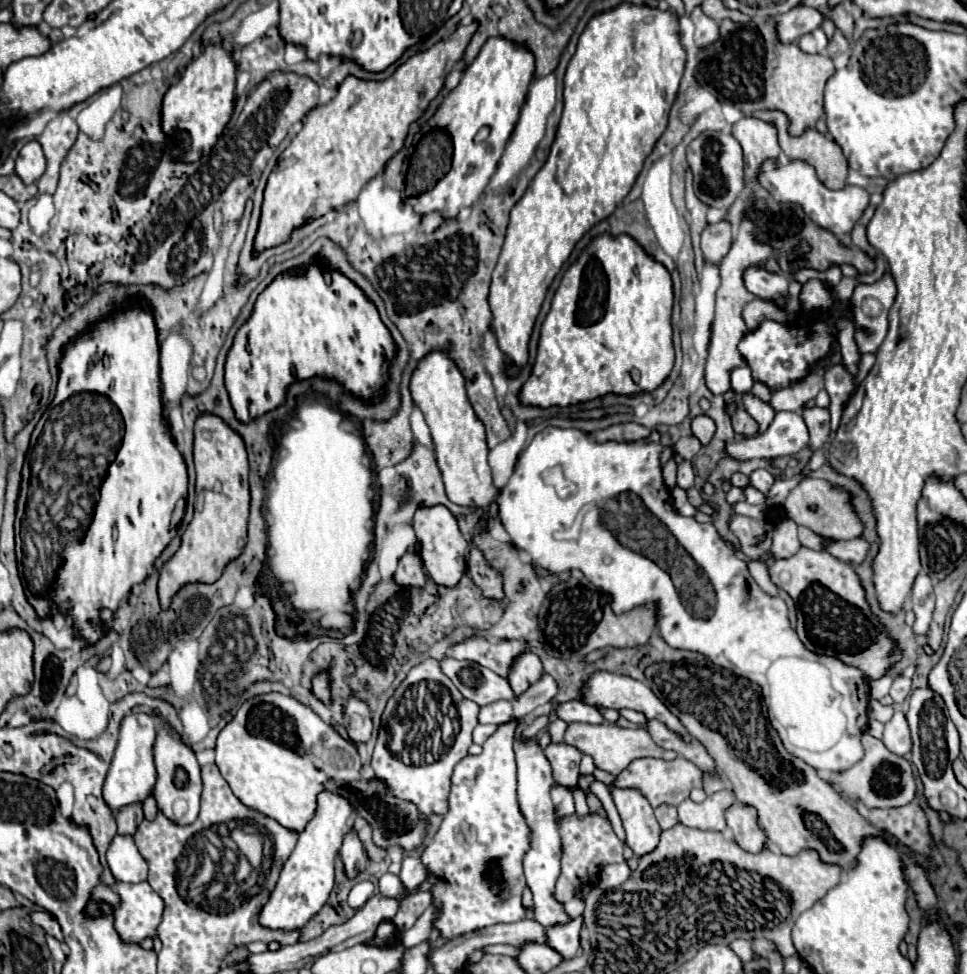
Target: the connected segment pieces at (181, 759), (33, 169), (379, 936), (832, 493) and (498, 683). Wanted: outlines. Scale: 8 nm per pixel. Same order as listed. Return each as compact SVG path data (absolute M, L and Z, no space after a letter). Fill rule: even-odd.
M160 720L156 746L154 746L154 762L158 770L156 786L154 786L154 798L158 802L158 808L174 822L178 824L190 824L198 818L200 810L200 792L202 792L202 778L200 778L200 764L196 760L196 754L188 744L180 740L178 734L172 732L172 728Z
M30 140L16 158L16 174L22 178L24 184L36 182L46 170L46 158L42 146L36 140Z
M382 922L376 930L376 936L374 940L370 940L368 944L374 944L374 946L384 946L384 944L390 944L396 940L396 928L392 922Z
M805 478L802 482L798 482L798 486L790 490L784 502L784 510L786 516L792 518L798 526L806 526L812 532L824 534L834 540L854 540L864 532L864 524L860 522L852 506L852 494L844 488L830 484L828 480ZM810 506L816 506L816 510L810 510Z
M442 658L440 668L462 692L462 696L476 702L478 706L486 706L502 698L510 700L514 696L506 678L500 678L496 672L476 662Z

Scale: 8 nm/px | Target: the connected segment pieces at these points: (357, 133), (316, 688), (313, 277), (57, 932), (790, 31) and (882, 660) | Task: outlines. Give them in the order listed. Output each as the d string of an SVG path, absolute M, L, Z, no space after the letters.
M476 22L468 26L458 24L456 30L448 38L442 38L432 48L408 58L386 80L380 80L380 82L360 80L350 74L338 86L338 94L328 104L316 106L308 112L302 130L292 138L290 146L280 154L278 164L268 178L268 184L264 190L260 228L256 234L256 252L286 242L296 226L358 198L362 186L368 180L372 180L384 168L384 164L402 148L410 124L420 118L420 114L430 104L430 100L442 90L446 76L450 74L454 62L462 58L474 32L476 32Z
M320 670L312 676L312 696L322 702L324 706L332 704L332 694L330 694L330 676L326 670Z
M310 262L306 268L294 268L278 274L256 298L252 316L238 328L234 344L226 358L226 390L238 420L248 422L284 402L286 388L294 380L312 376L336 378L348 392L364 400L378 400L388 380L386 368L396 354L396 344L380 320L376 306L344 274L332 268L320 268Z
M34 910L34 912L30 912L30 920L32 920L36 926L44 928L46 934L62 940L60 924L58 924L58 920L56 920L52 914L48 914L48 912L44 912L44 910Z
M796 6L790 12L776 16L776 36L782 44L792 44L800 36L812 32L822 24L824 16L808 6Z
M802 548L788 560L776 560L770 568L770 576L778 588L794 598L798 612L804 616L806 636L816 646L816 652L842 656L870 680L886 676L888 670L902 660L902 650L890 638L880 618L872 614L860 576L848 562L842 562L828 552Z

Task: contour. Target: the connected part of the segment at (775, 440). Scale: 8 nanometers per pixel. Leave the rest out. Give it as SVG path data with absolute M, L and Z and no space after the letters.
M778 412L766 432L742 440L726 442L724 452L732 460L784 458L806 446L806 422L798 412Z

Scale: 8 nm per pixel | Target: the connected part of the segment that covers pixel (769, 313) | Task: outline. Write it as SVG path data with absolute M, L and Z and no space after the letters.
M758 298L752 300L750 304L746 304L742 316L744 316L744 320L746 320L748 330L756 330L756 328L760 326L760 322L764 322L764 320L774 320L774 322L790 324L786 310L776 308L774 304L764 302L764 300L758 300Z

